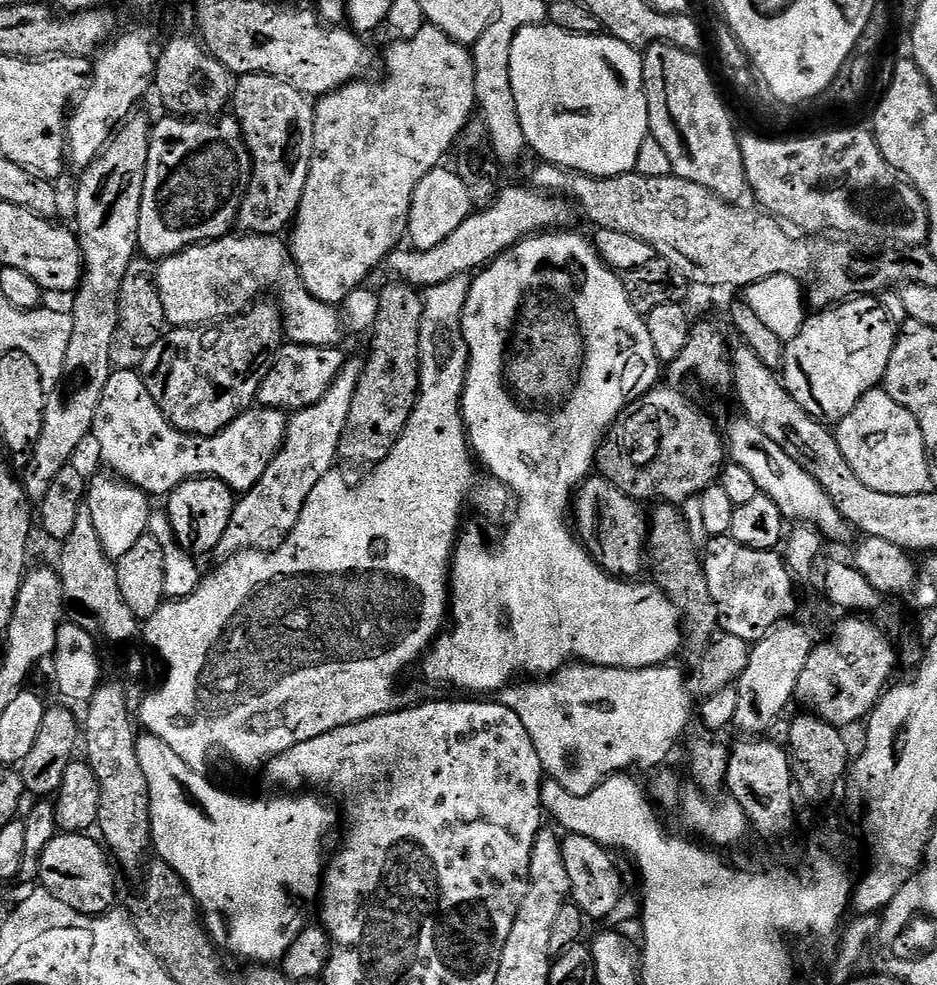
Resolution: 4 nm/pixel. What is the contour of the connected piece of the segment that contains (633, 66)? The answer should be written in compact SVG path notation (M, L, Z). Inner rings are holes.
M545 22L529 28L518 30L514 38L514 46L510 46L510 86L514 86L514 102L518 106L518 122L522 122L524 143L540 155L545 164L557 164L559 168L567 168L569 172L581 172L587 176L621 176L633 171L638 162L638 150L642 142L650 135L648 130L648 107L644 93L644 57L639 51L626 42L615 40L607 34L579 36L561 28L553 28Z

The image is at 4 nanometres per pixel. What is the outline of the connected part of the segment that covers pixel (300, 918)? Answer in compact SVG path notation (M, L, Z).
M149 732L137 735L136 753L138 754L138 763L142 765L142 774L146 774L146 782L150 786L152 848L159 859L166 861L179 874L182 882L190 890L190 894L196 899L197 904L199 904L201 913L208 915L209 912L213 916L212 924L210 920L210 935L213 941L225 953L233 952L234 955L241 956L244 960L252 960L248 962L255 962L260 966L272 966L277 962L283 961L286 950L290 950L290 946L296 941L298 934L302 934L304 929L309 927L310 920L308 920L308 915L311 912L313 915L314 905L319 901L322 877L326 867L324 843L327 842L328 835L331 834L336 820L338 824L337 809L335 812L330 805L323 804L316 797L316 794L308 794L312 796L300 796L304 794L276 794L280 796L272 796L269 800L247 800L244 796L235 796L234 793L227 792L226 789L219 788L216 784L211 784L204 772L196 772L181 756L174 754L174 750L170 750L170 746L166 746L166 742L162 742L162 738L158 738Z

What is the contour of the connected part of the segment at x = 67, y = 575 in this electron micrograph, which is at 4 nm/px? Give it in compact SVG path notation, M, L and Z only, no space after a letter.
M81 510L78 514L78 522L70 538L66 538L59 545L60 564L58 571L60 581L64 587L64 598L66 601L66 612L75 623L89 632L98 634L99 639L113 644L116 648L125 648L128 657L124 664L132 676L140 676L144 672L144 656L136 649L136 640L141 639L141 621L132 613L130 606L122 598L122 590L118 590L118 570L116 561L102 550L102 542L94 530L94 521L91 520L87 510Z

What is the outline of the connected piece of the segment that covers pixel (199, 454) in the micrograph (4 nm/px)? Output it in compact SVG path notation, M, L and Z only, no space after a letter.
M116 370L106 382L106 390L102 390L102 402L98 402L98 414L94 414L91 439L96 440L96 448L108 467L105 469L135 488L141 488L149 497L167 497L179 484L194 480L197 476L221 480L233 493L243 494L260 481L262 474L266 474L266 466L274 462L278 450L284 445L287 429L288 416L281 409L253 406L213 436L195 436L183 432L166 419L162 410L158 410L158 402L150 398L150 390L146 390L139 371Z

